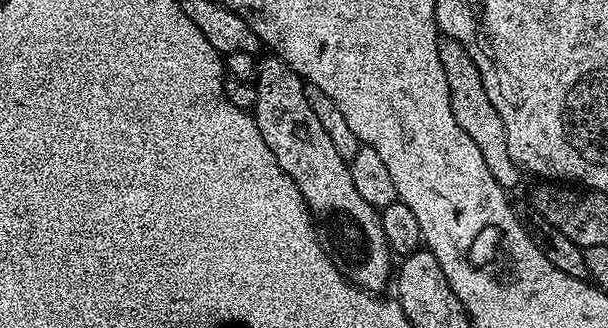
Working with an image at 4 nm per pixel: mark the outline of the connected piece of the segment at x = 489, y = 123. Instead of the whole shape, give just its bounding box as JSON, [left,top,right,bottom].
[438,37,522,191]

